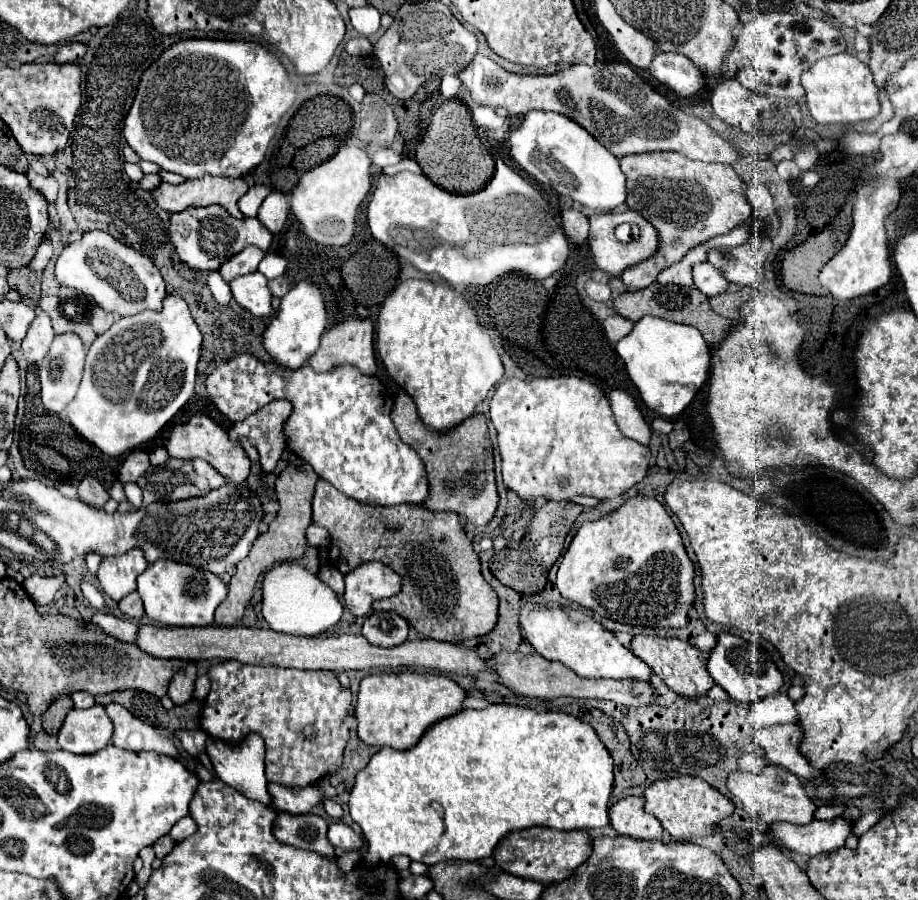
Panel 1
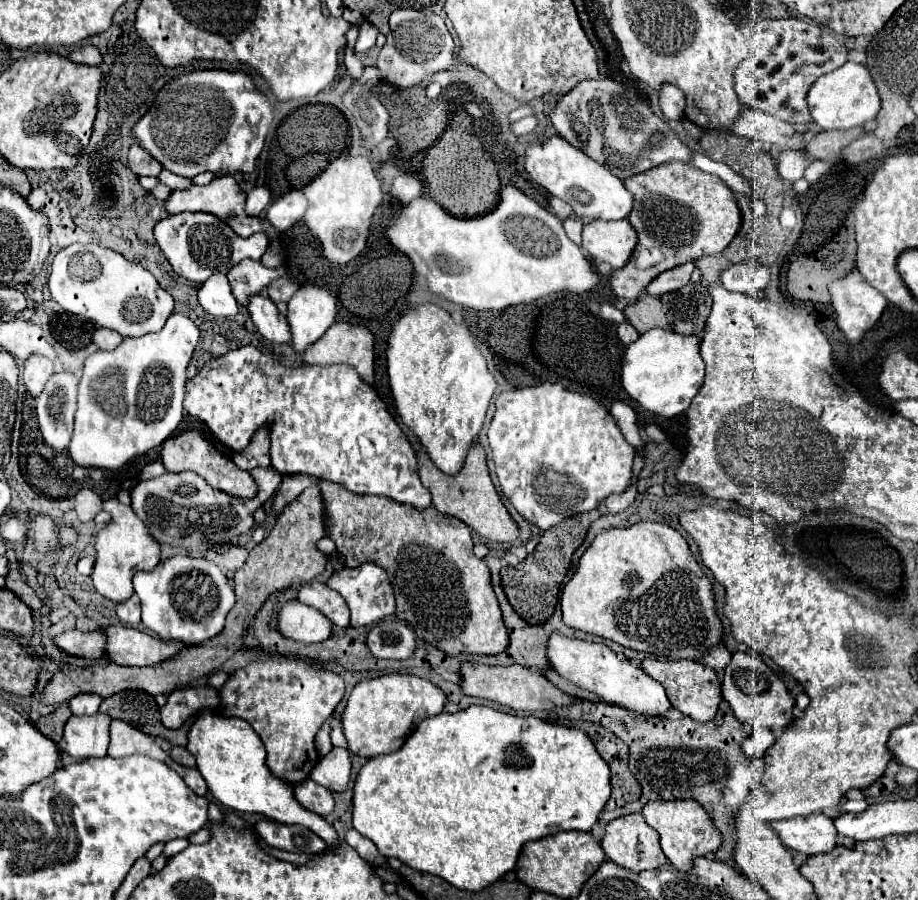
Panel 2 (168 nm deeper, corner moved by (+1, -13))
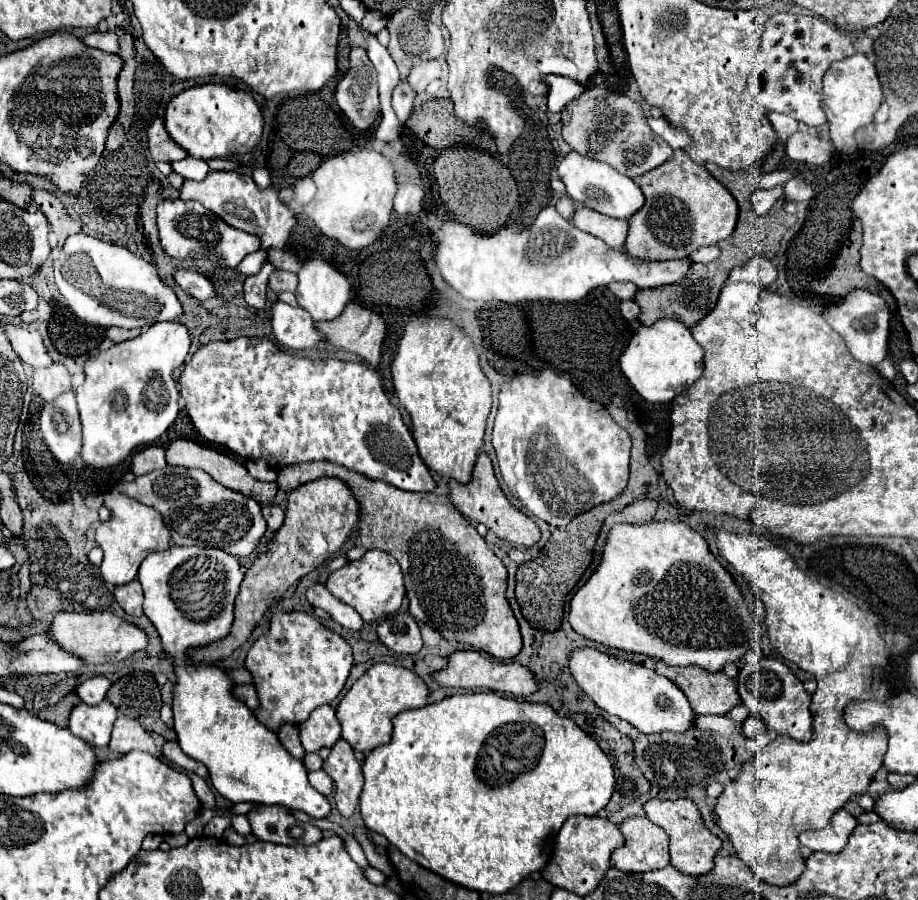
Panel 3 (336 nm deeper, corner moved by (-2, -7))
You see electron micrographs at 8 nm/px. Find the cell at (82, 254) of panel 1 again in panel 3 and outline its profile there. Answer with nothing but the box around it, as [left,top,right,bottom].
[54,235,184,327]

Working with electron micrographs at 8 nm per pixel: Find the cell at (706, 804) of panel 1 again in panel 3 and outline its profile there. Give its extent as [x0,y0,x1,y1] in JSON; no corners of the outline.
[644,799,722,875]

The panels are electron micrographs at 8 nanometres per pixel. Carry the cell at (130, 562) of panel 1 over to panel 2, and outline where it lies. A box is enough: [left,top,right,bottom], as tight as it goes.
[93,499,159,603]

